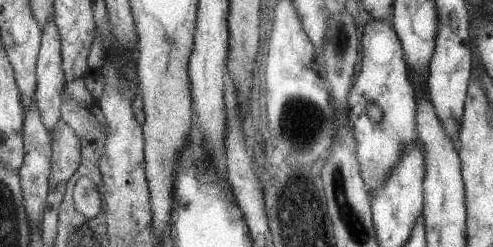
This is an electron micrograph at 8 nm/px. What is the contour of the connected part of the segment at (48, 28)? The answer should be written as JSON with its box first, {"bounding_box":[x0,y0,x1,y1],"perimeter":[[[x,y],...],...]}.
{"bounding_box":[34,18,65,133],"perimeter":[[[53,18],[49,19],[40,33],[40,46],[36,57],[36,86],[34,100],[41,123],[51,133],[53,125],[61,120],[60,103],[65,79],[61,69],[61,43]]]}

